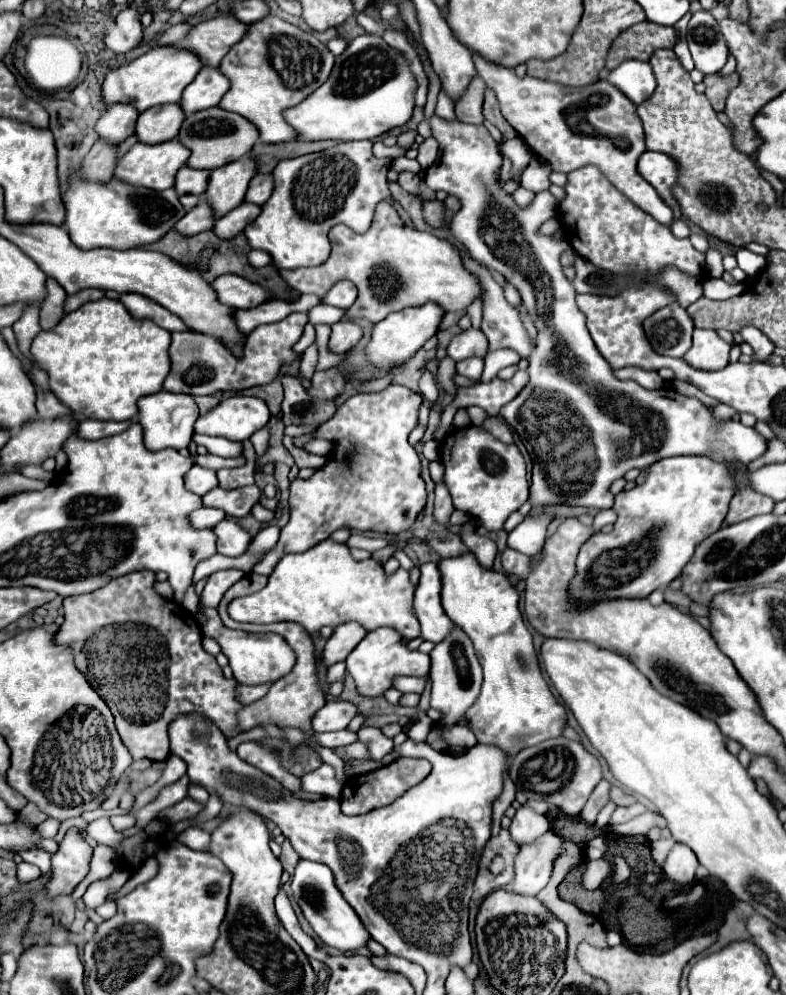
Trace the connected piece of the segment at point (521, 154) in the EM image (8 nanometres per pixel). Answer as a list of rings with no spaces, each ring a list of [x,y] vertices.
[[[514,137],[508,143],[504,143],[502,155],[510,157],[510,161],[512,161],[512,173],[514,173],[512,179],[518,181],[520,175],[522,175],[522,171],[528,167],[528,163],[532,159],[532,151],[528,149],[528,145],[520,137]]]

